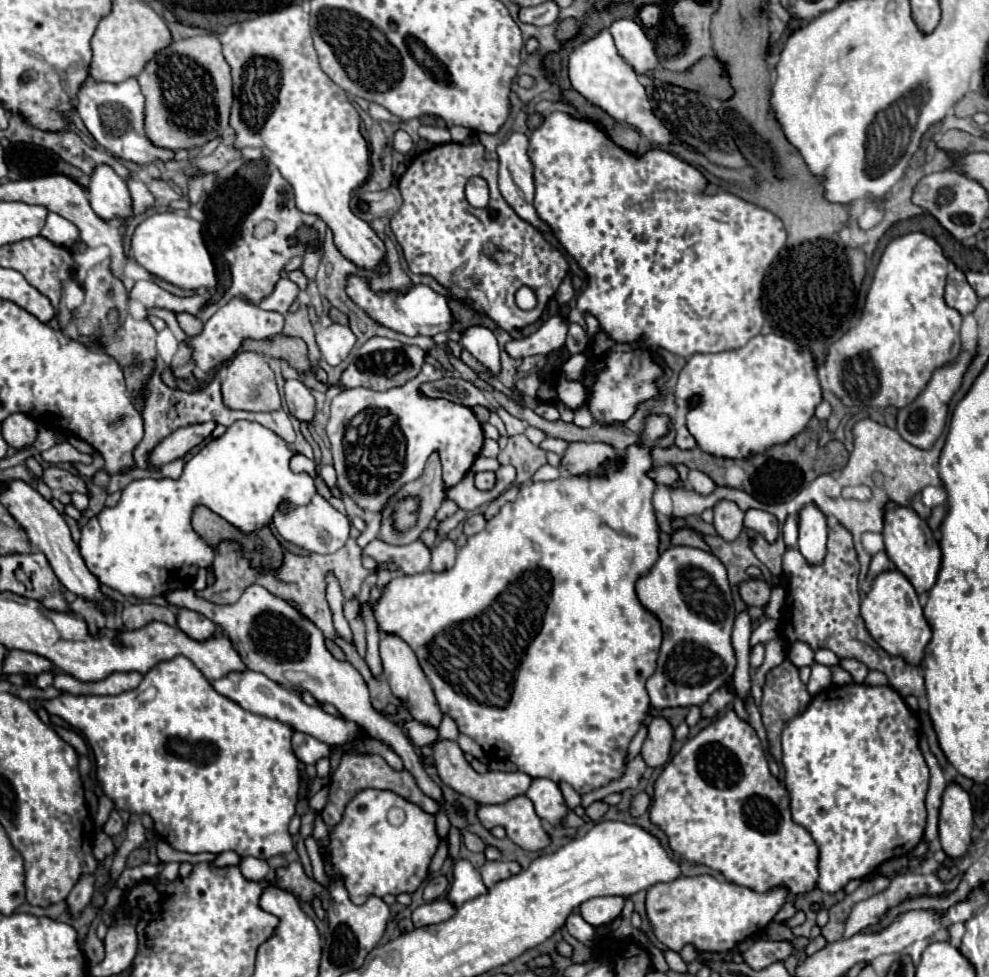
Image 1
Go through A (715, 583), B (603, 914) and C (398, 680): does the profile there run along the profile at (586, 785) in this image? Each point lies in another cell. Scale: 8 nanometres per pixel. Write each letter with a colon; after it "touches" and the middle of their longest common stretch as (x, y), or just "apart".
A: touches (660, 623)
B: apart
C: touches (420, 666)

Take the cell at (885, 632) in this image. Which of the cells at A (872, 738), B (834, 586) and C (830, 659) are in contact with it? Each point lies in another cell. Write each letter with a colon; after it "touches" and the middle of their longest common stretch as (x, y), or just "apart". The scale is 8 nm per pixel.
A: apart
B: touches (878, 643)
C: apart

